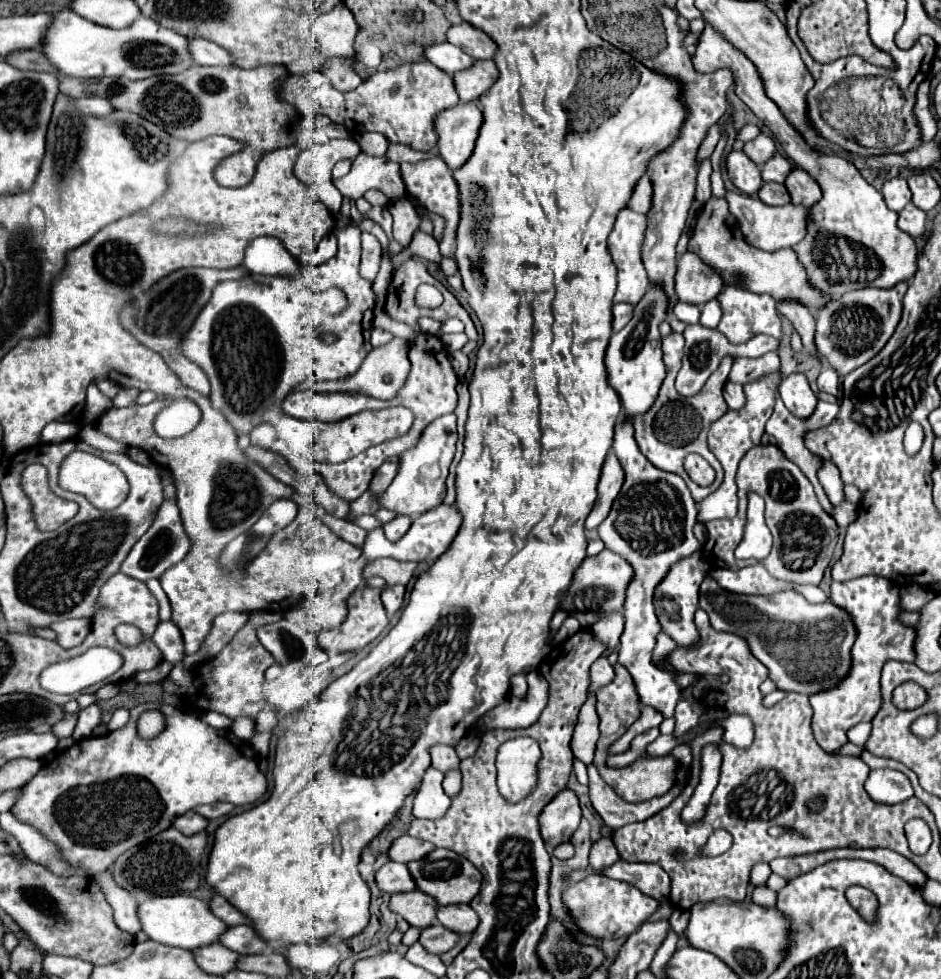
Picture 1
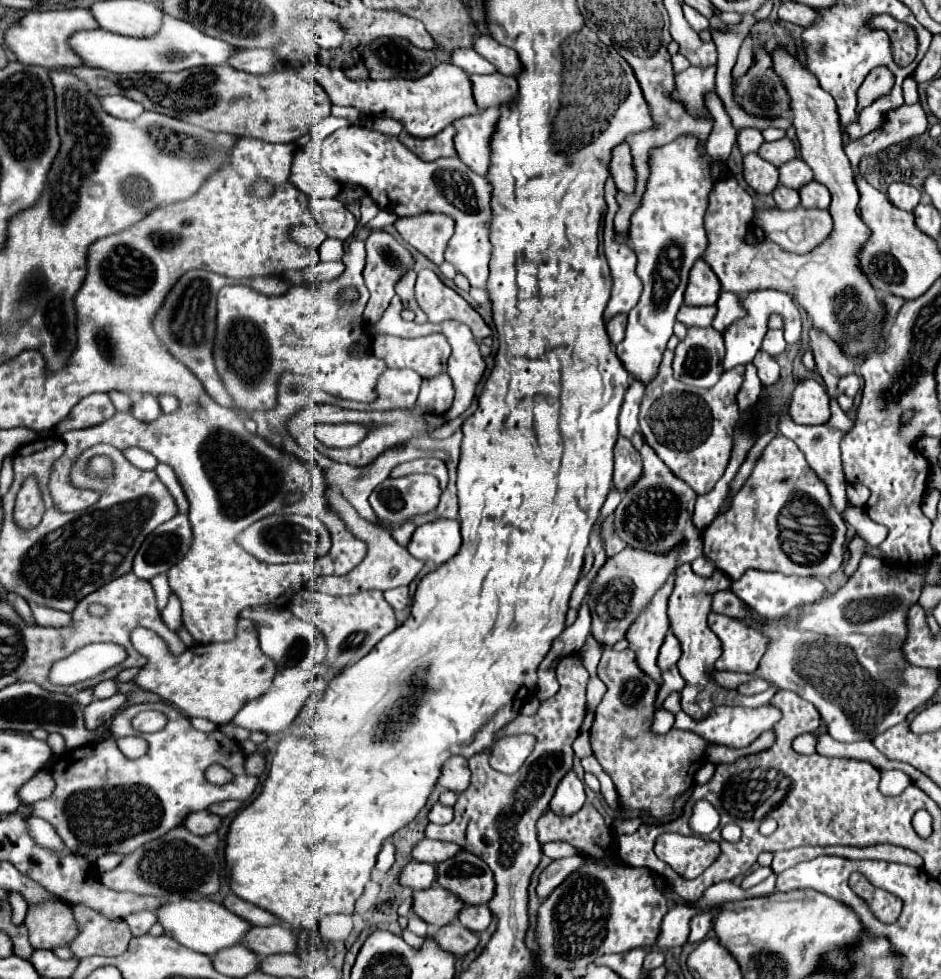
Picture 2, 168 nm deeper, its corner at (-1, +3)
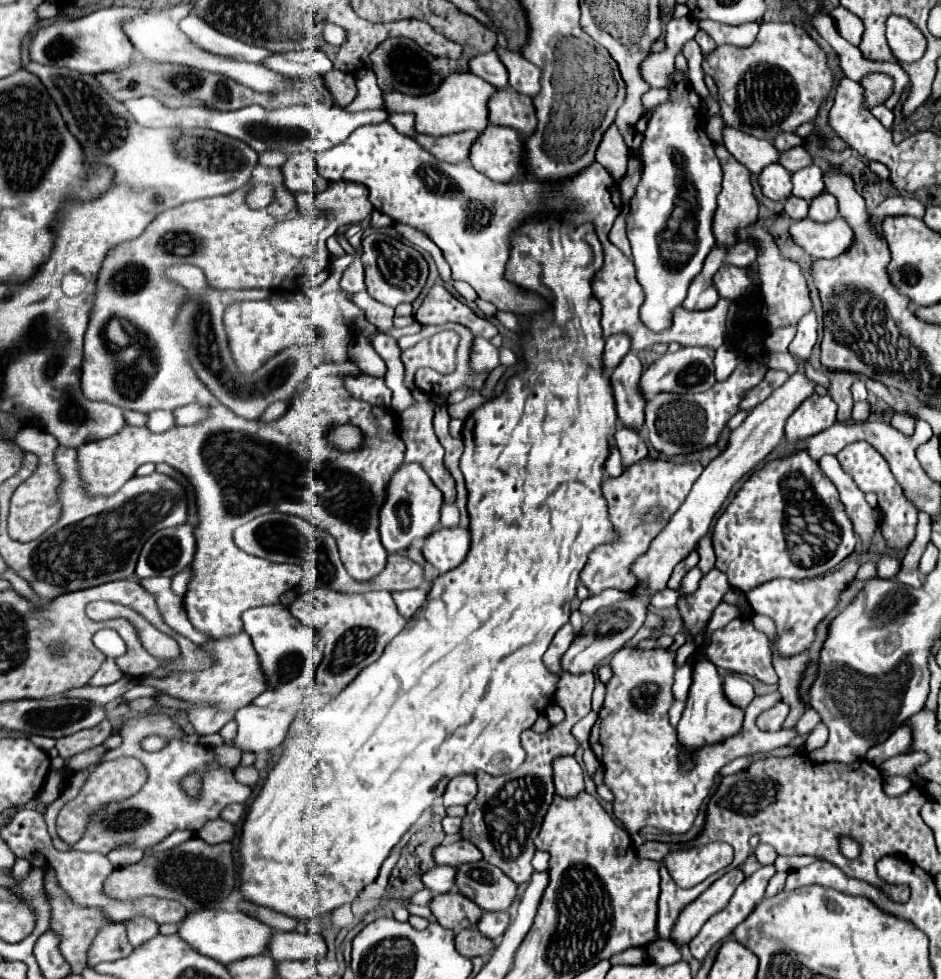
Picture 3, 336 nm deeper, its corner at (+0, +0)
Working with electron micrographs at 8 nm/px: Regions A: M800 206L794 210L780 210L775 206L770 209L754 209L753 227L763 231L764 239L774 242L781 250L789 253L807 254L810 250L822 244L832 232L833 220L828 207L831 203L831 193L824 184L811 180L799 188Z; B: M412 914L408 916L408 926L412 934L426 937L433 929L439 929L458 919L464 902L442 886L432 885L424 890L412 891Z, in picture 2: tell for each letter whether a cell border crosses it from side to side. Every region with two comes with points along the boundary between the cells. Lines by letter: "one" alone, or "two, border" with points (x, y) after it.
A: two, border (800, 206), (814, 208), (827, 209)
B: two, border (412, 914), (416, 914), (433, 928)

